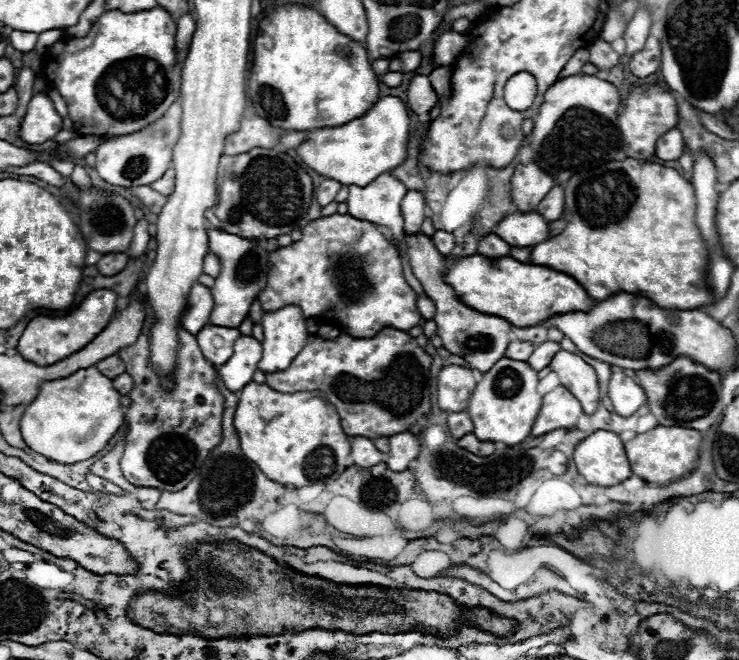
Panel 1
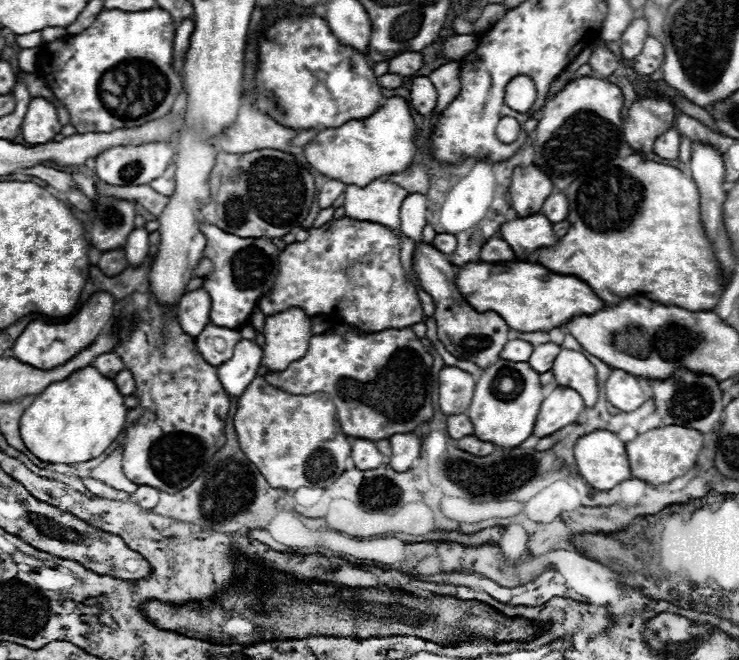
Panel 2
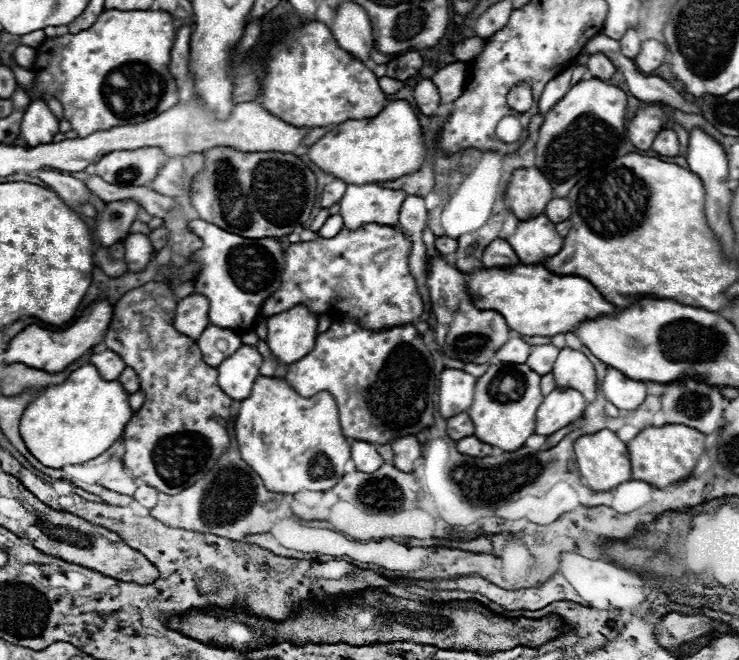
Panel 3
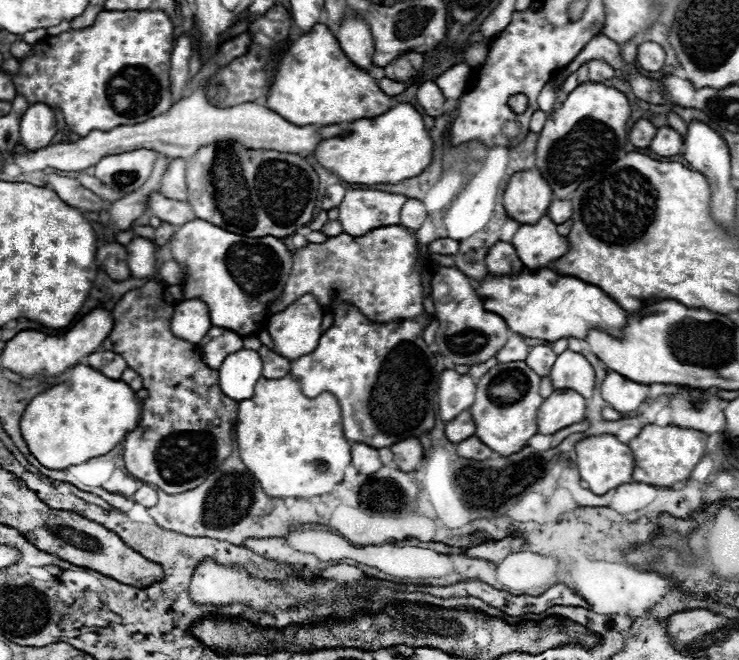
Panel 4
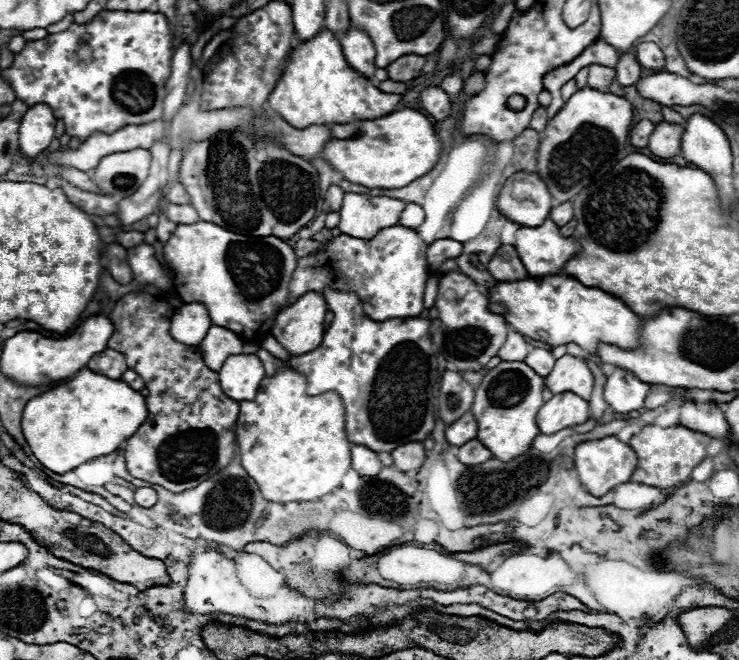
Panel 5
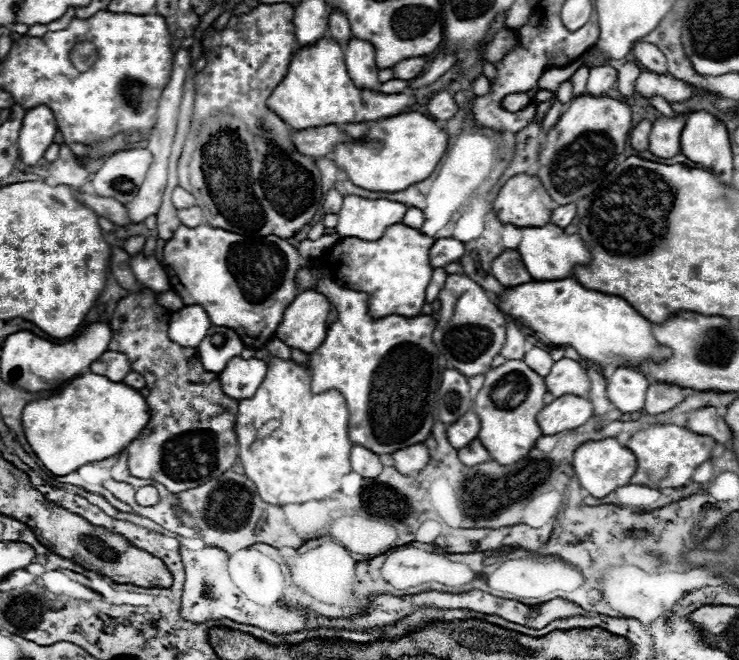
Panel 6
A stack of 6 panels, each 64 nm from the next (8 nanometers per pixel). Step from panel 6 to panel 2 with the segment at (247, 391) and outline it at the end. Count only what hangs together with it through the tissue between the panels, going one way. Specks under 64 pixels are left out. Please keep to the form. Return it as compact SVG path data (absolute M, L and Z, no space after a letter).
M240 340L234 348L234 356L218 366L218 378L224 390L230 396L240 396L256 378L260 360L262 348L254 340Z

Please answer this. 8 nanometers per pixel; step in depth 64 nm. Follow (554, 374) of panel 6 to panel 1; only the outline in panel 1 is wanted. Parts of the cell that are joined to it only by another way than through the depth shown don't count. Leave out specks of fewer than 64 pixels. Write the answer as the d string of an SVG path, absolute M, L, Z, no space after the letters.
M560 350L550 362L552 372L558 374L560 384L568 388L576 400L582 404L584 414L594 414L600 404L598 376L590 364L572 352Z

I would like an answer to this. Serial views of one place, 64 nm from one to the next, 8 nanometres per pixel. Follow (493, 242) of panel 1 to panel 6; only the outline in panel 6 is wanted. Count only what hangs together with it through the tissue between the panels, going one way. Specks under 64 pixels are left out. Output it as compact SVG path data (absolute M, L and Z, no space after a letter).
M506 248L494 262L492 262L492 274L500 280L502 286L518 286L524 282L530 282L532 276L520 262L520 254L516 250Z

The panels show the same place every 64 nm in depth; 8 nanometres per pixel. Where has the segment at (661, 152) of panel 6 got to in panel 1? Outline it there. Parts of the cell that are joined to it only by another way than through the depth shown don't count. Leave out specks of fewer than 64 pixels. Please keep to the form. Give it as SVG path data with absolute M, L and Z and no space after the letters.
M676 128L666 132L656 146L656 156L662 160L678 160L682 152L684 152L684 138Z

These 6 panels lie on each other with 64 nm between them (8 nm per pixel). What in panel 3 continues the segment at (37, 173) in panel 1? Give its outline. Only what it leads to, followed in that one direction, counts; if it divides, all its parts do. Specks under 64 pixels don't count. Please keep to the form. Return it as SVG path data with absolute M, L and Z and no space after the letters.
M38 170L38 178L44 180L54 192L68 204L80 204L80 202L90 202L88 188L84 186L82 180L64 174L60 170Z

